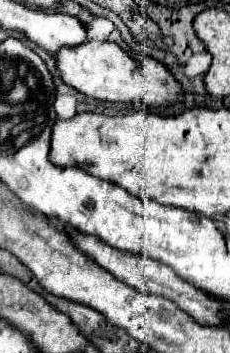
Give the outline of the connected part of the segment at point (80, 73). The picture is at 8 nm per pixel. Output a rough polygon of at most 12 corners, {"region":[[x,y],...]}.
{"region":[[88,41],[56,55],[62,79],[106,101],[168,107],[186,91],[160,61]]}

